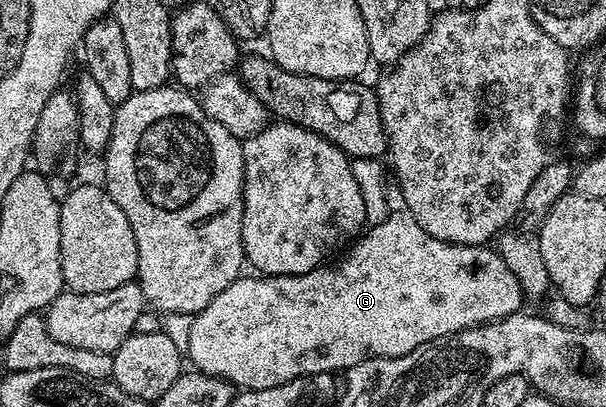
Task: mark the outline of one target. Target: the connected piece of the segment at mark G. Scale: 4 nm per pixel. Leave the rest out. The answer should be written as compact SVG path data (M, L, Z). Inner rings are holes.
M405 209L391 210L385 219L375 222L338 261L339 263L335 267L323 265L316 268L315 271L309 271L303 275L262 275L261 277L254 277L258 279L239 277L232 285L228 285L228 289L224 289L224 293L216 296L203 311L198 312L197 315L191 318L190 336L188 337L189 362L191 359L194 362L191 364L202 374L211 375L217 379L225 379L227 383L242 391L272 389L285 383L291 383L292 380L299 379L302 375L315 375L321 371L331 373L339 371L338 373L342 373L349 368L355 367L357 363L365 359L391 359L397 355L407 355L412 353L412 349L430 343L434 339L463 331L469 327L476 327L479 323L493 323L509 315L519 314L523 310L524 296L520 281L516 281L512 269L508 269L508 265L504 265L504 261L493 246L469 247L459 243L440 241L436 237L429 235L424 229L420 229L416 217L412 217L412 213Z

